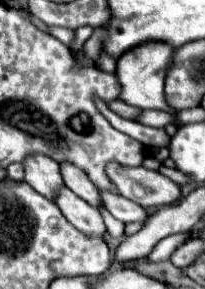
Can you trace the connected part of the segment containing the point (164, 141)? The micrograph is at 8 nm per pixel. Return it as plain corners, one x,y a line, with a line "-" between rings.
95,98
95,104
99,106
99,112
101,112
117,130
121,130
123,134
127,134
127,136
131,136
131,138
143,142
145,146
153,148
153,146
167,146
167,144
169,144
169,136
167,136
165,130
149,128
149,126
143,126
143,124
139,124
139,122
135,122
135,120
125,120
125,118
121,118
121,116
117,116
115,112
111,112
111,110
107,108
107,104
105,104
103,100
99,100
99,98

